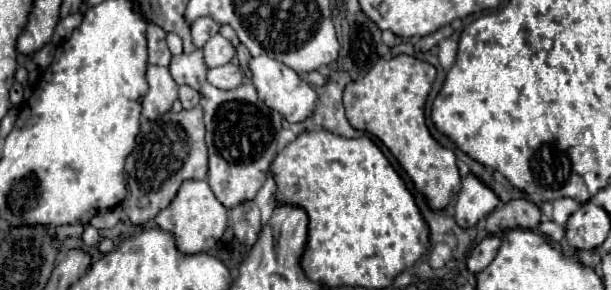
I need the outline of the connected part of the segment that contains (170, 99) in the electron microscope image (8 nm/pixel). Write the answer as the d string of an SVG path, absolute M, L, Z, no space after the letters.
M148 65L146 79L150 91L142 101L142 115L148 119L158 119L178 99L178 85L170 77L168 67L158 67L158 65Z

